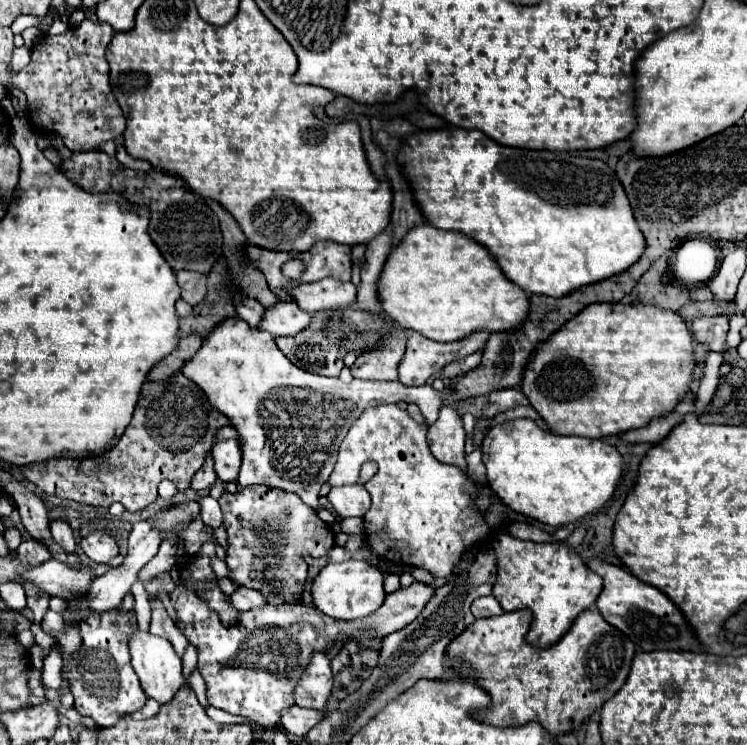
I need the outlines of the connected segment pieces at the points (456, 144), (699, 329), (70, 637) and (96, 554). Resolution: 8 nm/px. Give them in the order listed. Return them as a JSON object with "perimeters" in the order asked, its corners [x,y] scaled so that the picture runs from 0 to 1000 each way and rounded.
{"perimeters":[[[[596,170],[596,173],[577,173],[577,176],[558,176],[553,181],[545,181],[537,205],[534,205],[534,221],[539,224],[539,235],[548,243],[553,254],[553,267],[558,278],[566,283],[572,299],[582,307],[590,310],[614,310],[625,315],[628,321],[639,323],[641,329],[652,332],[660,348],[665,350],[668,361],[673,369],[679,369],[681,377],[695,383],[703,391],[711,393],[724,393],[724,396],[738,396],[738,399],[754,399],[756,393],[807,377],[818,369],[826,369],[845,358],[861,340],[863,334],[863,321],[861,313],[855,310],[850,291],[845,289],[845,275],[839,272],[839,262],[834,256],[834,248],[829,246],[826,235],[799,213],[783,213],[783,211],[770,211],[764,205],[740,205],[740,203],[708,203],[708,200],[689,200],[689,197],[673,197],[655,187],[647,176],[641,173],[609,173],[609,170]]],[[[968,423],[960,426],[933,426],[928,431],[930,452],[936,460],[946,460],[954,471],[965,471],[971,463],[971,450],[976,444],[976,431]]],[[[95,839],[90,847],[79,850],[76,858],[79,858],[79,863],[82,863],[82,868],[84,868],[87,877],[100,877],[100,874],[106,874],[106,868],[108,868],[106,847],[103,847],[103,842],[98,842],[98,839]]],[[[122,715],[108,726],[111,742],[124,753],[124,756],[143,756],[149,748],[159,745],[159,734],[154,723],[143,715]]]]}

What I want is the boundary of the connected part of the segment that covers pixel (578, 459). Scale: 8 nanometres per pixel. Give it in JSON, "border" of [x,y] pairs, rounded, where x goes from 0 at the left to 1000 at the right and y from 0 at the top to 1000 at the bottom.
{"border":[[[689,562],[652,579],[647,597],[655,654],[689,689],[748,707],[805,683],[831,640],[831,611],[805,589],[756,587],[724,576],[711,562]]]}

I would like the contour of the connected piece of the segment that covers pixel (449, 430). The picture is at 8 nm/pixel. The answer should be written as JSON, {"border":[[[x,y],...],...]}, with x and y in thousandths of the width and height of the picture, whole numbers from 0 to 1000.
{"border":[[[604,546],[588,552],[588,562],[572,579],[572,595],[585,619],[625,632],[622,624],[622,576],[617,560]]]}

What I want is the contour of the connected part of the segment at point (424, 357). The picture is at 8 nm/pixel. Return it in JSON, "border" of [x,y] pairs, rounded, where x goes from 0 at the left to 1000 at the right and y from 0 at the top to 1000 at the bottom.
{"border":[[[652,442],[604,460],[585,460],[566,452],[564,447],[550,444],[542,479],[534,487],[534,511],[545,519],[566,517],[577,503],[588,501],[598,487],[647,468],[652,455],[655,455]]]}

